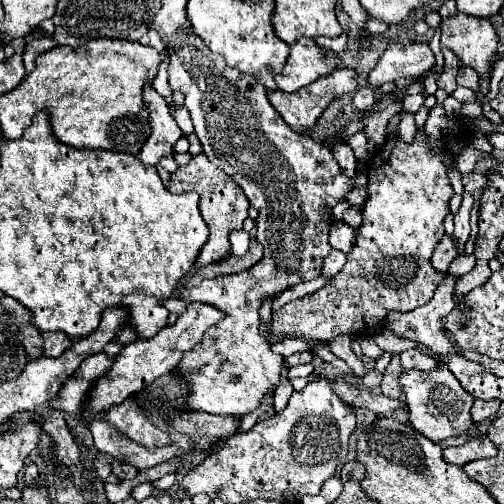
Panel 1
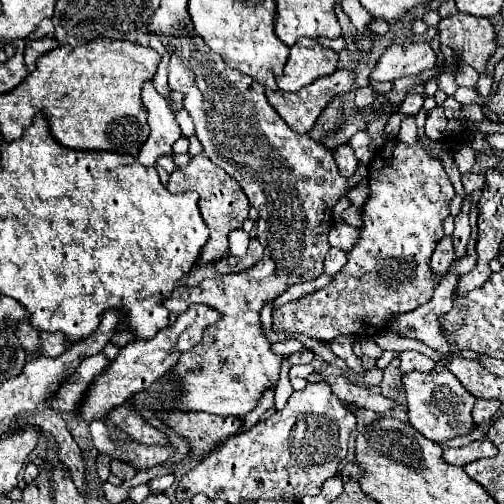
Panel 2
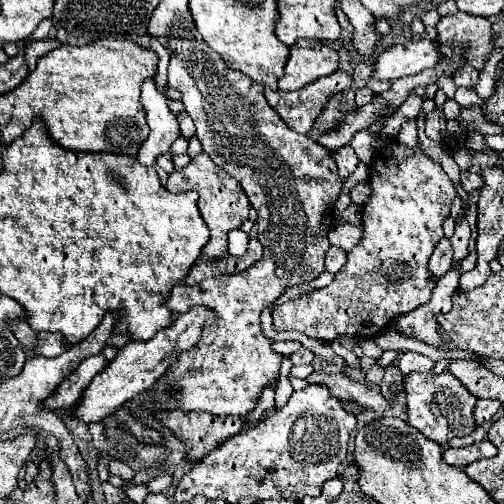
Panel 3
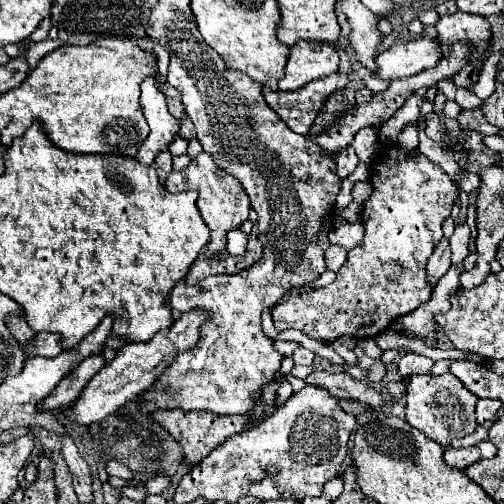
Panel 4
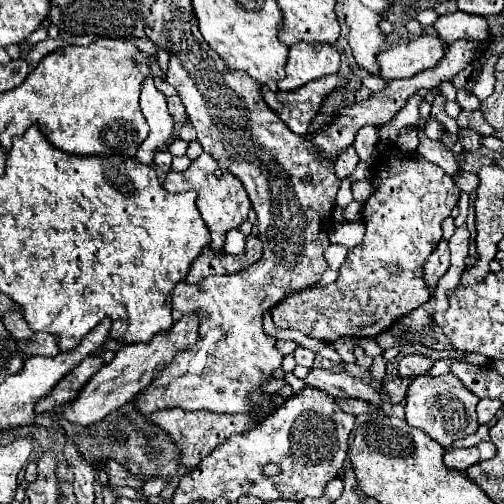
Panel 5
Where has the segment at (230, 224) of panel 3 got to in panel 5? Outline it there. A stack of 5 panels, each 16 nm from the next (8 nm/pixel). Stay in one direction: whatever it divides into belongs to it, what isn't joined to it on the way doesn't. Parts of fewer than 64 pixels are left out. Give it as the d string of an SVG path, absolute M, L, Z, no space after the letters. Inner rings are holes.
M206 152L202 156L198 156L198 160L194 160L186 172L168 172L162 186L166 192L184 192L184 190L198 192L196 206L210 230L212 244L208 248L212 248L212 250L222 250L224 234L232 228L238 228L248 218L248 212L252 210L244 184L236 176L232 176L228 170L220 170L216 160L212 156L208 156ZM216 170L218 170L218 174L216 174Z

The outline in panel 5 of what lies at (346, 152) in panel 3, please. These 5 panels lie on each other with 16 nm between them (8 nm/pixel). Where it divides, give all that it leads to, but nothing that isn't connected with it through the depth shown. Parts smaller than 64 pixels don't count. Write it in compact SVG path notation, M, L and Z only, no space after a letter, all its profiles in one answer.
M350 146L350 148L346 148L346 150L336 158L336 162L334 162L334 166L336 166L336 176L338 176L340 180L348 178L348 176L354 172L356 164L358 164L358 156L356 156L356 150Z

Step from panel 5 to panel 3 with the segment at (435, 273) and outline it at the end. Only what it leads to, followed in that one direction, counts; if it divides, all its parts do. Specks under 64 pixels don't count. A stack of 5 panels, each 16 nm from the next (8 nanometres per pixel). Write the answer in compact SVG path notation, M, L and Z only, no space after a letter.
M442 238L434 250L434 254L428 260L428 272L430 272L430 280L436 282L440 276L444 276L450 268L450 260L452 258L452 248L448 244L448 238Z

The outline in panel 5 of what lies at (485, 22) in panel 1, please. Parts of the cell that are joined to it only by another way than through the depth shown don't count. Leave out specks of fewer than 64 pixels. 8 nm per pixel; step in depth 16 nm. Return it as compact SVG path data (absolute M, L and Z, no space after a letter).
M454 12L454 14L444 14L436 20L434 30L448 42L452 44L454 40L468 38L468 40L486 40L490 36L488 22L480 16L466 14L466 12Z

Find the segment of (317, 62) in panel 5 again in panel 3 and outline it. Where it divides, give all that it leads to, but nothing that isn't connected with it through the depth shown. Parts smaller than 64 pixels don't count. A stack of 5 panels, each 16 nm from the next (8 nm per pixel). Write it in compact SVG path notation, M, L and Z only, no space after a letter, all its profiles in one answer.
M300 40L290 48L280 90L300 90L302 86L338 70L338 52L314 40Z

